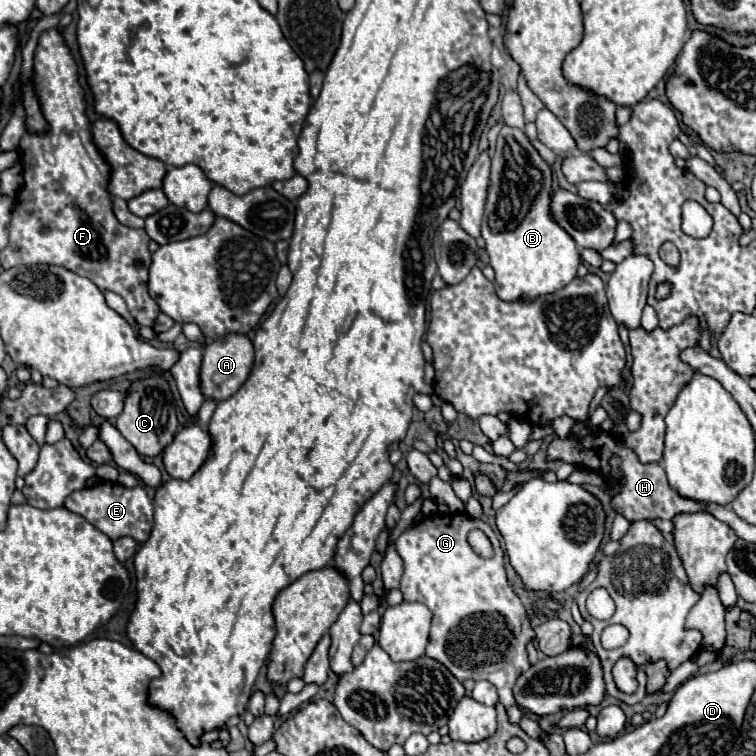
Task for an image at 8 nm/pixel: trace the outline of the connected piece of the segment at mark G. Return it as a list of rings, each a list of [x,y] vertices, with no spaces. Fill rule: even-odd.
[[[463,511],[463,513],[447,513],[447,515],[445,515],[445,513],[433,513],[433,515],[425,517],[423,521],[419,521],[417,525],[409,527],[407,531],[403,531],[403,533],[399,535],[399,539],[397,539],[397,551],[399,551],[401,559],[405,561],[405,573],[403,573],[403,579],[401,579],[403,599],[405,599],[405,601],[419,601],[419,603],[425,603],[425,605],[431,609],[431,613],[433,613],[431,639],[429,639],[429,645],[427,645],[427,655],[429,655],[431,659],[437,659],[439,663],[443,663],[459,681],[465,681],[465,679],[473,679],[473,681],[487,679],[489,673],[495,673],[495,671],[499,671],[499,669],[503,671],[507,665],[511,665],[513,661],[517,661],[517,655],[521,655],[521,653],[523,653],[523,661],[521,661],[523,667],[521,667],[519,671],[523,671],[523,669],[529,667],[529,661],[527,661],[527,643],[529,643],[531,637],[533,637],[533,629],[531,629],[531,625],[529,625],[529,615],[527,615],[527,611],[525,611],[521,599],[513,593],[513,589],[511,589],[509,583],[507,583],[507,575],[505,567],[503,567],[503,555],[505,555],[505,553],[503,553],[503,549],[501,549],[501,543],[499,543],[499,539],[497,539],[497,535],[493,533],[493,529],[491,529],[483,519],[473,519],[473,517],[469,517],[465,511]],[[471,529],[481,529],[481,531],[487,533],[487,537],[491,539],[491,543],[493,543],[493,547],[495,547],[495,557],[493,557],[493,559],[483,559],[483,557],[475,555],[475,551],[471,551],[471,545],[467,543],[467,533],[469,533]]]

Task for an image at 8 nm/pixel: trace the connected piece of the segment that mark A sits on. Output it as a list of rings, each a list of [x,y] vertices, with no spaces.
[[[231,333],[213,341],[211,345],[205,347],[205,353],[203,353],[203,365],[201,365],[203,395],[215,401],[229,399],[247,381],[251,367],[253,367],[253,343],[247,335]]]

